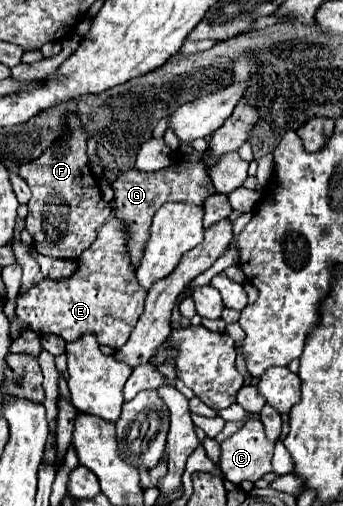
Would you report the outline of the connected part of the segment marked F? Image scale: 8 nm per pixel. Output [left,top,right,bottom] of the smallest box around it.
[19,116,111,260]

